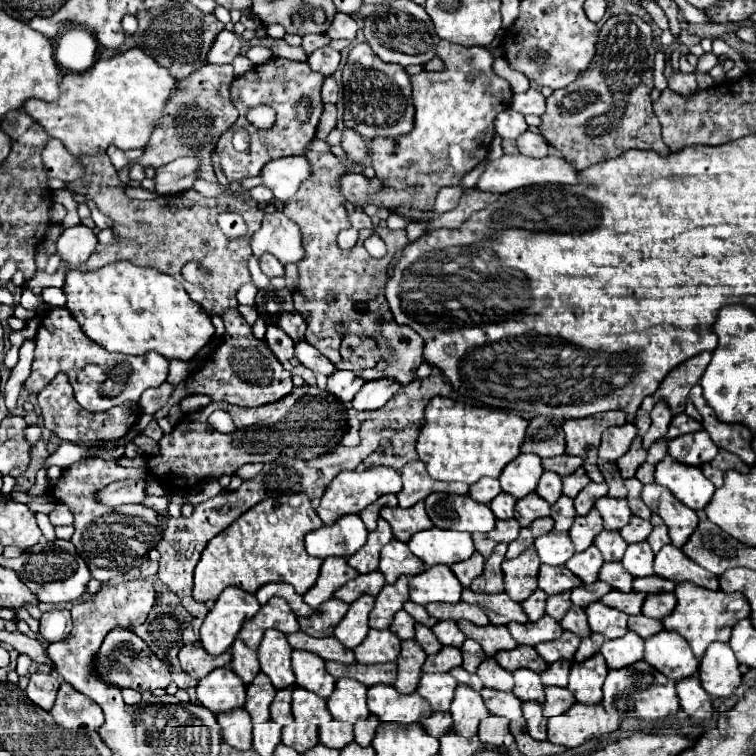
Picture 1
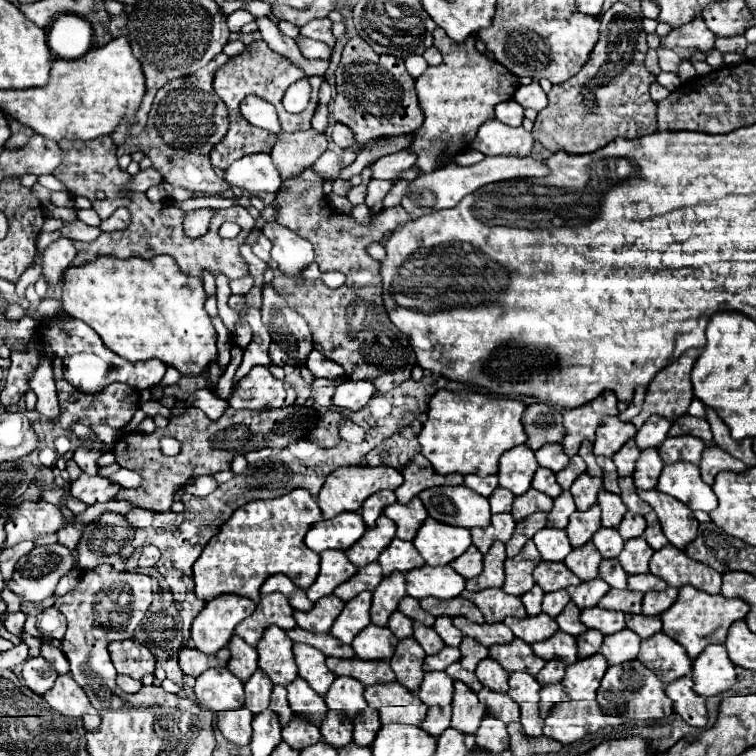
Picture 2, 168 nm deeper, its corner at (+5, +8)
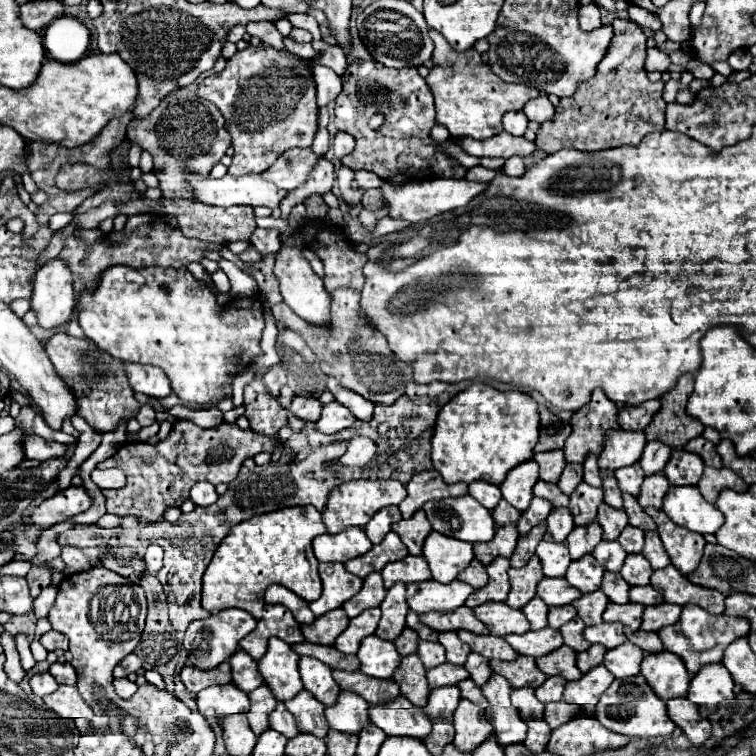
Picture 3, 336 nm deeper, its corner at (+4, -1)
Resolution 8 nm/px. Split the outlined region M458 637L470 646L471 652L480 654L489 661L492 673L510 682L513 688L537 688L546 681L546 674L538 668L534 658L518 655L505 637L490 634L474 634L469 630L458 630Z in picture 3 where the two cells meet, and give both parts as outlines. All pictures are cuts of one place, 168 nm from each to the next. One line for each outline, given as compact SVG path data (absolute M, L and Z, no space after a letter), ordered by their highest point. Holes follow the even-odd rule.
M458 630L458 637L470 646L471 652L480 654L486 660L513 661L518 658L518 651L508 645L505 637L490 634L474 634L469 630Z
M518 655L513 661L490 660L492 673L496 673L510 682L513 688L537 688L546 681L546 674L538 668L534 658Z

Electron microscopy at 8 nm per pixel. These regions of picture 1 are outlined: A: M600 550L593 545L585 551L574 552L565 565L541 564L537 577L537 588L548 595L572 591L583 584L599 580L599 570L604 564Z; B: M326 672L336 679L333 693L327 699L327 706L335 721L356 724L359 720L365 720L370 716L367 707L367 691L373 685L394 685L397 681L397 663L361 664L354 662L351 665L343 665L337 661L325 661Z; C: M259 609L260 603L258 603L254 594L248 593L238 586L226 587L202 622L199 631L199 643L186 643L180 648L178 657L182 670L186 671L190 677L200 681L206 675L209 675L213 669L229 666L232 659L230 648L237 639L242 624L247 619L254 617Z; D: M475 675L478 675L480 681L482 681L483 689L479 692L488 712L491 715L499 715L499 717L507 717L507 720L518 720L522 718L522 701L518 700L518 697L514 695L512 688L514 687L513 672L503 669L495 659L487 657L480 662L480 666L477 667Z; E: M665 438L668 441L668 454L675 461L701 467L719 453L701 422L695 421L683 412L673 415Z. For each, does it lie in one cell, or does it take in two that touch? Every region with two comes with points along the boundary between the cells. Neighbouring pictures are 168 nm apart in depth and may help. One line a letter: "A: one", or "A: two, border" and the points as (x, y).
A: two, border (564, 566), (574, 574), (582, 584)
B: two, border (336, 680), (341, 677), (349, 677), (362, 682), (368, 687)
C: two, border (199, 642), (210, 654), (219, 654), (225, 650), (229, 651)
D: two, border (483, 687), (488, 686), (499, 690), (511, 691)
E: two, border (702, 429), (685, 432), (669, 440)

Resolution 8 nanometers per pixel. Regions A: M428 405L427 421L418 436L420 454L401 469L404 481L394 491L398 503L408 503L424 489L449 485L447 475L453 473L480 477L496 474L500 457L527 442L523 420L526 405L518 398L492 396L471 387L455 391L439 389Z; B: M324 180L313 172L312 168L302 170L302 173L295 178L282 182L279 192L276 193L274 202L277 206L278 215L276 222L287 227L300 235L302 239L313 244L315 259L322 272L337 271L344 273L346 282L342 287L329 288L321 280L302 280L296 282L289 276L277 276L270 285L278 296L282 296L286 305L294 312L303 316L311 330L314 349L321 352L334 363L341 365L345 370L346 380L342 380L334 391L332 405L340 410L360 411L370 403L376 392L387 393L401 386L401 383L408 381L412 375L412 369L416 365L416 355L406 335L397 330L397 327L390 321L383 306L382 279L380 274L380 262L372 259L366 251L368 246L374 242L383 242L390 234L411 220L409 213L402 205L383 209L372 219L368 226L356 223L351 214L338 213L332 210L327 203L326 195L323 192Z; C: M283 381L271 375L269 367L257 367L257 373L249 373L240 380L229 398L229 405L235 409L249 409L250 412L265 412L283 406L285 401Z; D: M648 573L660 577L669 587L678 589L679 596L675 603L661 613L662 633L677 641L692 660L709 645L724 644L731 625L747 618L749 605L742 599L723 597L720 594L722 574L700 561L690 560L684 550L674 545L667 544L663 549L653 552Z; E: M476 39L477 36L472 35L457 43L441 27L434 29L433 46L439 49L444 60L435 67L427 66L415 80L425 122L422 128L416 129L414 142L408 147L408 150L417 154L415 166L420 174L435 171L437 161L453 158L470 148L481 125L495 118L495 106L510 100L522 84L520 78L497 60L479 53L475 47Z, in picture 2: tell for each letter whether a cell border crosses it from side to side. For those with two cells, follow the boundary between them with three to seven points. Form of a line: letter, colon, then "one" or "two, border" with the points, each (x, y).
A: two, border (420, 454), (428, 460), (429, 464), (438, 473), (446, 476)
B: two, border (346, 379), (367, 380), (376, 391)
C: one
D: two, border (678, 590), (684, 584), (690, 584), (701, 591), (719, 594)
E: one

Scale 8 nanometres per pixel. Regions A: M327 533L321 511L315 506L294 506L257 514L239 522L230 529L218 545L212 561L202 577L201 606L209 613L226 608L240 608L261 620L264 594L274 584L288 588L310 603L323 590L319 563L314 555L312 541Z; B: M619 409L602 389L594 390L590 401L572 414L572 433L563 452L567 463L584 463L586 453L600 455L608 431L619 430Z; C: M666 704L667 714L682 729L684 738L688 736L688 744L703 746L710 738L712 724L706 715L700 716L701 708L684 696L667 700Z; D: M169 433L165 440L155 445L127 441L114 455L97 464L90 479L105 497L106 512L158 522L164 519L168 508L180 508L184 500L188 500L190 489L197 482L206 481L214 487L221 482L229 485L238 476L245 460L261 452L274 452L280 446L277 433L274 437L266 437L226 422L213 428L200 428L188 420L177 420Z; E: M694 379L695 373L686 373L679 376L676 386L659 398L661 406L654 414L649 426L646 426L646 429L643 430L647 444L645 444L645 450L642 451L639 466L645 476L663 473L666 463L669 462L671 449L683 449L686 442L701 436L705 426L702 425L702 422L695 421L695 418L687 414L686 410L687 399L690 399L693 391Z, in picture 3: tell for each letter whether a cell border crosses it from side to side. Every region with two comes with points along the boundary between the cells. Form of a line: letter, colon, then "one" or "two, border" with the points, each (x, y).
A: one
B: one
C: one
D: two, border (97, 468), (117, 467), (125, 475), (126, 480), (122, 487), (101, 490)
E: two, border (647, 441), (659, 439), (671, 448)

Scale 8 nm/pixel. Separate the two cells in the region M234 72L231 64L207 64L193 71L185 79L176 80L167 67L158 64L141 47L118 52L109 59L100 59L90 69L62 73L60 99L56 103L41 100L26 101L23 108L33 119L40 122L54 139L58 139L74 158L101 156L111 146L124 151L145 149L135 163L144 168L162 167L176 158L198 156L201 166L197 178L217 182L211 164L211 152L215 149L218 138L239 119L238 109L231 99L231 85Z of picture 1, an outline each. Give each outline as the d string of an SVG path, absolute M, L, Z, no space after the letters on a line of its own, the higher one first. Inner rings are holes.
M141 47L118 52L109 59L100 59L90 69L62 73L60 99L56 103L41 100L26 101L23 108L33 119L40 122L54 139L58 139L74 158L101 156L111 146L124 151L145 149L157 124L162 120L165 107L174 92L177 92L179 80L170 74L167 67L158 64Z
M207 64L179 80L177 92L170 97L162 120L158 122L147 148L135 163L144 168L157 169L179 157L198 156L201 158L201 166L198 168L197 178L217 182L210 154L215 149L218 138L239 119L238 109L231 99L233 81L231 64Z

